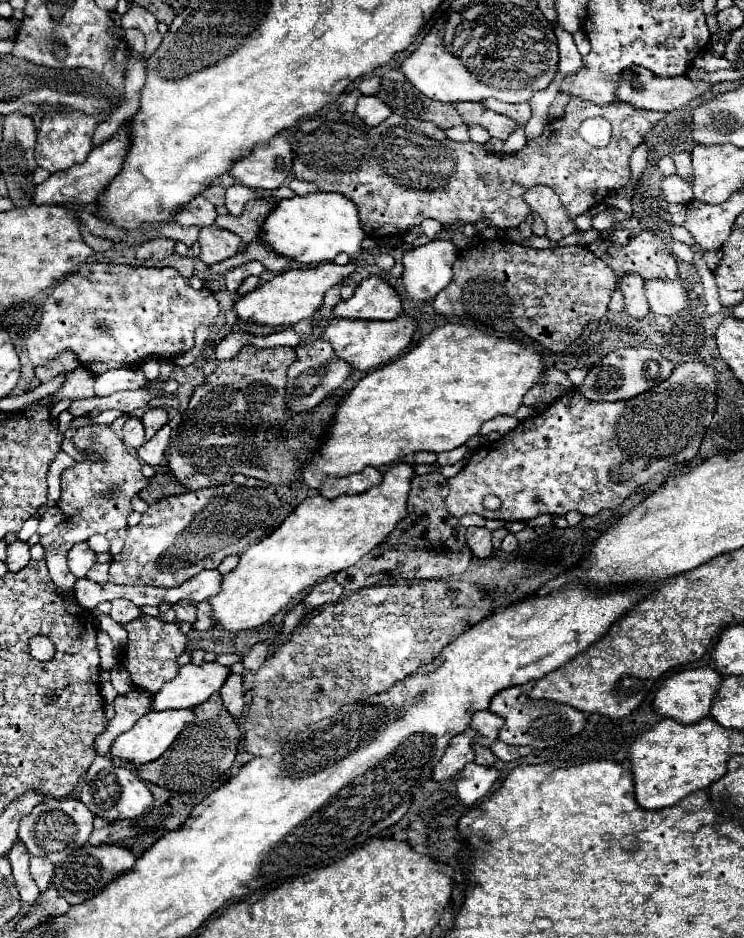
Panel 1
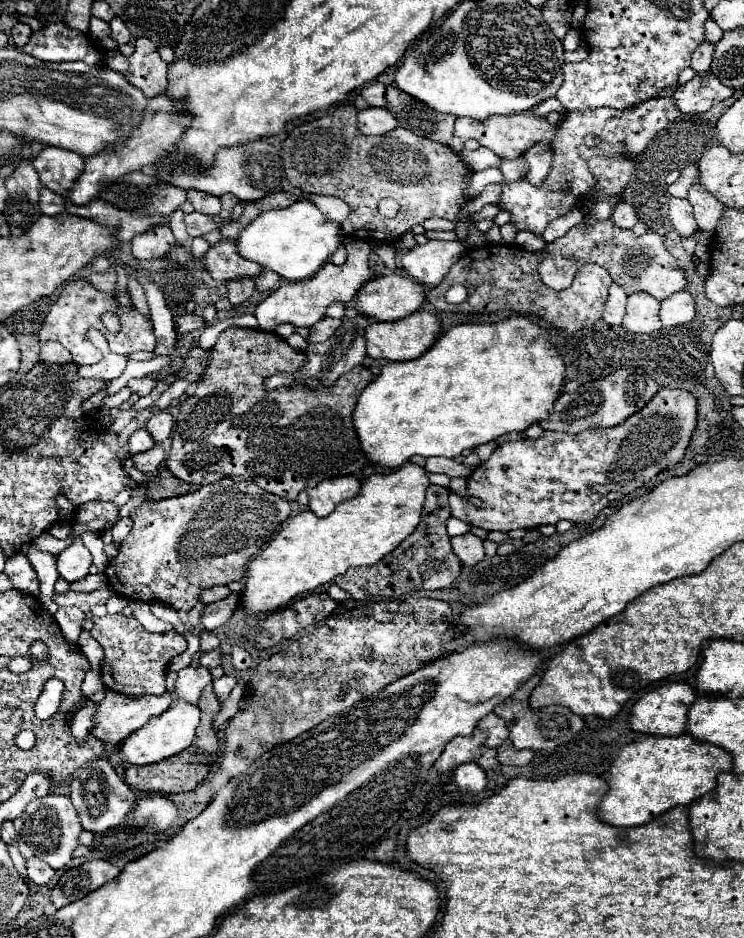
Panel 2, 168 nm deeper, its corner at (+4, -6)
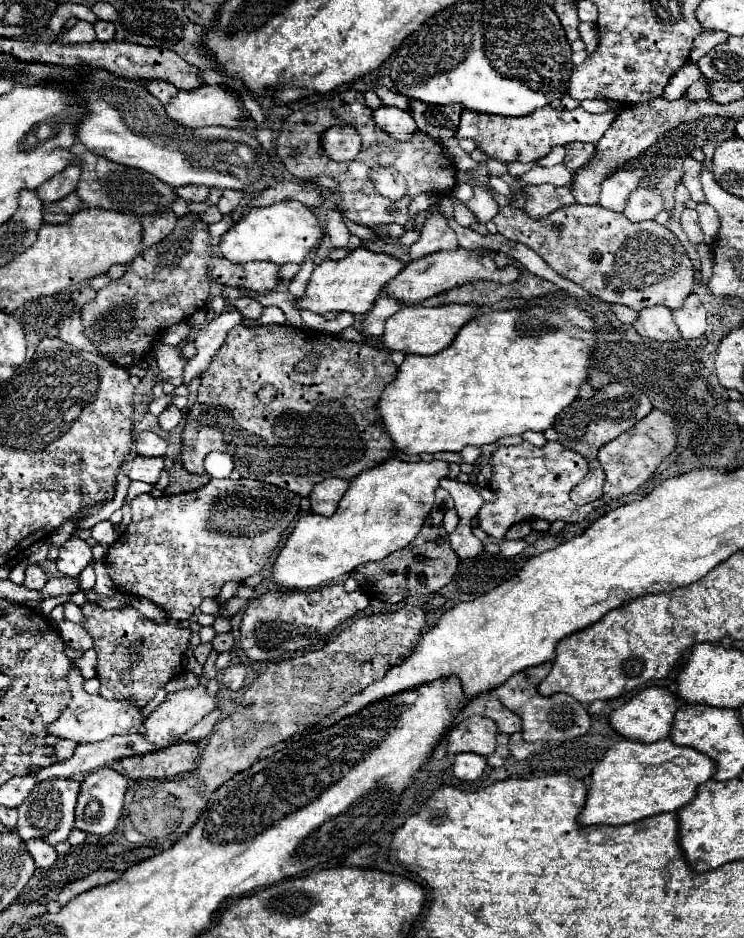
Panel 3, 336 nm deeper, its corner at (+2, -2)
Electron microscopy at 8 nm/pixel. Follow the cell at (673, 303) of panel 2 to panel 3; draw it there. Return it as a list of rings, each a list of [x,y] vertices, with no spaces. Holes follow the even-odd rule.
[[[688,295],[684,305],[674,311],[676,325],[682,333],[684,339],[698,339],[706,333],[708,323],[706,323],[706,307],[698,299],[698,295]]]

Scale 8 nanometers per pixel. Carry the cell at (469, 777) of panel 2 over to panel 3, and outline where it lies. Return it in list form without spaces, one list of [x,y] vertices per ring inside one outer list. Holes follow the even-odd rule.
[[[458,753],[454,757],[452,771],[460,781],[476,781],[486,769],[486,757],[476,753]]]

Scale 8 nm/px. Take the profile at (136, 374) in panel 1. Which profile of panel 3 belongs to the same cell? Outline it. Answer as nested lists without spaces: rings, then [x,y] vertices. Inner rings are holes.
[[[152,343],[154,358],[162,371],[162,379],[172,383],[174,387],[182,385],[182,371],[186,365],[186,357],[182,357],[182,351],[178,347],[168,347],[164,343]]]

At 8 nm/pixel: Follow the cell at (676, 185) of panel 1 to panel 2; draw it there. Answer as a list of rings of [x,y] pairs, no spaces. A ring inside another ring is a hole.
[[[670,197],[670,221],[680,235],[694,235],[698,229],[694,223],[694,215],[690,211],[688,199]]]

